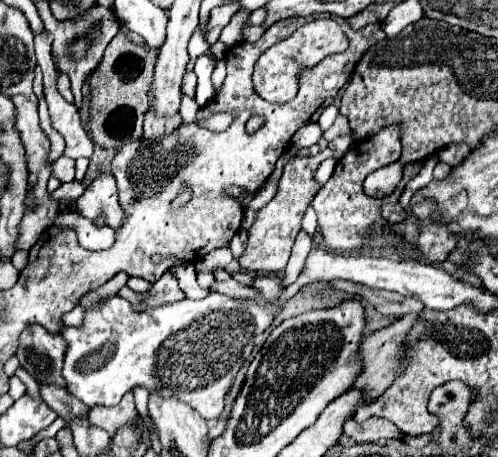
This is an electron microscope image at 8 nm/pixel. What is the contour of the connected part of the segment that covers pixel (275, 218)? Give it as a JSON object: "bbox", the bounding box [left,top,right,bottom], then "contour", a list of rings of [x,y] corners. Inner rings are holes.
{"bbox":[238,148,332,272],"contour":[[[324,148],[316,156],[298,156],[286,162],[282,178],[280,178],[280,188],[278,194],[256,214],[256,220],[252,228],[248,230],[248,242],[244,246],[242,256],[238,258],[240,266],[246,272],[278,272],[284,270],[294,246],[294,240],[298,232],[302,230],[302,218],[306,214],[306,208],[312,204],[314,196],[320,192],[320,184],[314,180],[314,174],[318,166],[326,160],[332,158],[328,148]]]}

